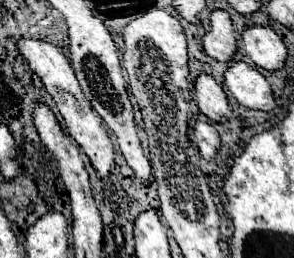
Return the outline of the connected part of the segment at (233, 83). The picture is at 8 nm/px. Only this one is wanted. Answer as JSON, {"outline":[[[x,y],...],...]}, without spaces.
{"outline":[[[244,61],[230,63],[228,71],[224,73],[224,83],[242,107],[260,111],[270,111],[276,107],[268,81],[256,67]]]}

